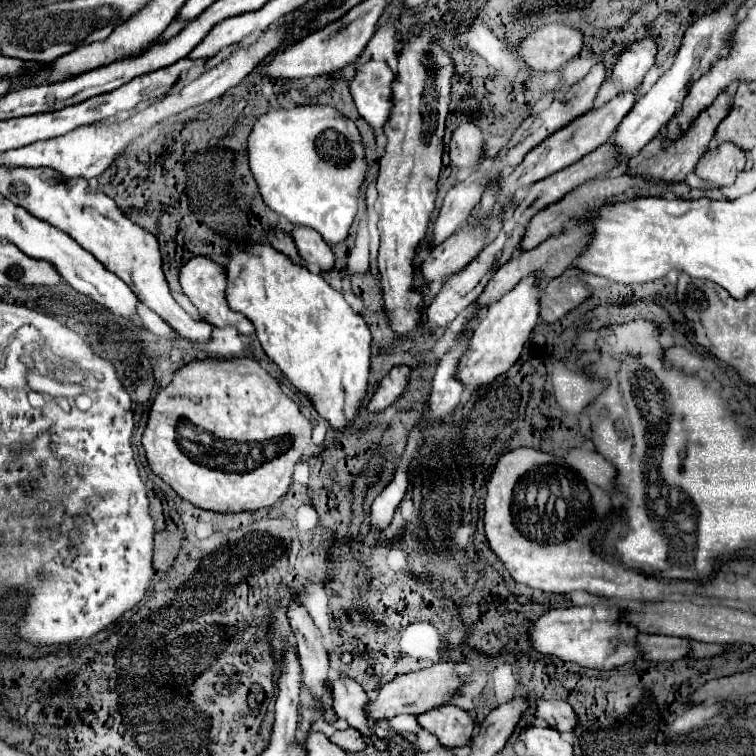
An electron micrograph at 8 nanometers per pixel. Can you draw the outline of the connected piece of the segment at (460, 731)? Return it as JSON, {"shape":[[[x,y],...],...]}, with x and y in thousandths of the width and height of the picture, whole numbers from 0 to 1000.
{"shape":[[[586,931],[586,937],[570,937],[570,942],[560,942],[552,947],[552,955],[565,968],[581,976],[581,984],[589,989],[604,989],[620,984],[620,979],[631,968],[631,958],[620,944],[610,937]]]}

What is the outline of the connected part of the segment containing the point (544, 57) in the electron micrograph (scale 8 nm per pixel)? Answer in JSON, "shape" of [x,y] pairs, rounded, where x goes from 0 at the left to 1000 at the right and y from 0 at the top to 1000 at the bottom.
{"shape":[[[750,32],[713,34],[684,61],[692,85],[708,95],[731,95],[763,74],[771,63],[771,42]]]}

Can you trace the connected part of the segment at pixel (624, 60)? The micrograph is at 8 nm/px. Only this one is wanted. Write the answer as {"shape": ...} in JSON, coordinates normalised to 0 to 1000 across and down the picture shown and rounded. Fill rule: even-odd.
{"shape":[[[856,48],[848,53],[840,53],[816,79],[811,90],[811,101],[821,106],[821,119],[837,119],[848,111],[856,93],[864,87],[869,71],[866,50]]]}

